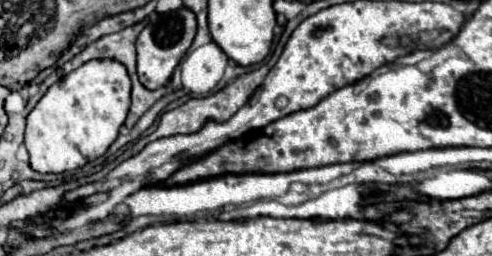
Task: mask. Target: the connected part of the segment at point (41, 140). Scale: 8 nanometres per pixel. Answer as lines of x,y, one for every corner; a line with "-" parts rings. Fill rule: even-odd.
94,59
90,63
84,63
76,71
56,81
38,101
38,105
30,111
24,137
24,145
30,153
30,167
38,173
64,173
80,169
88,161
102,157
108,151
108,147
116,141
118,131
128,115
128,107
130,107
130,77
126,73
126,67
112,59

